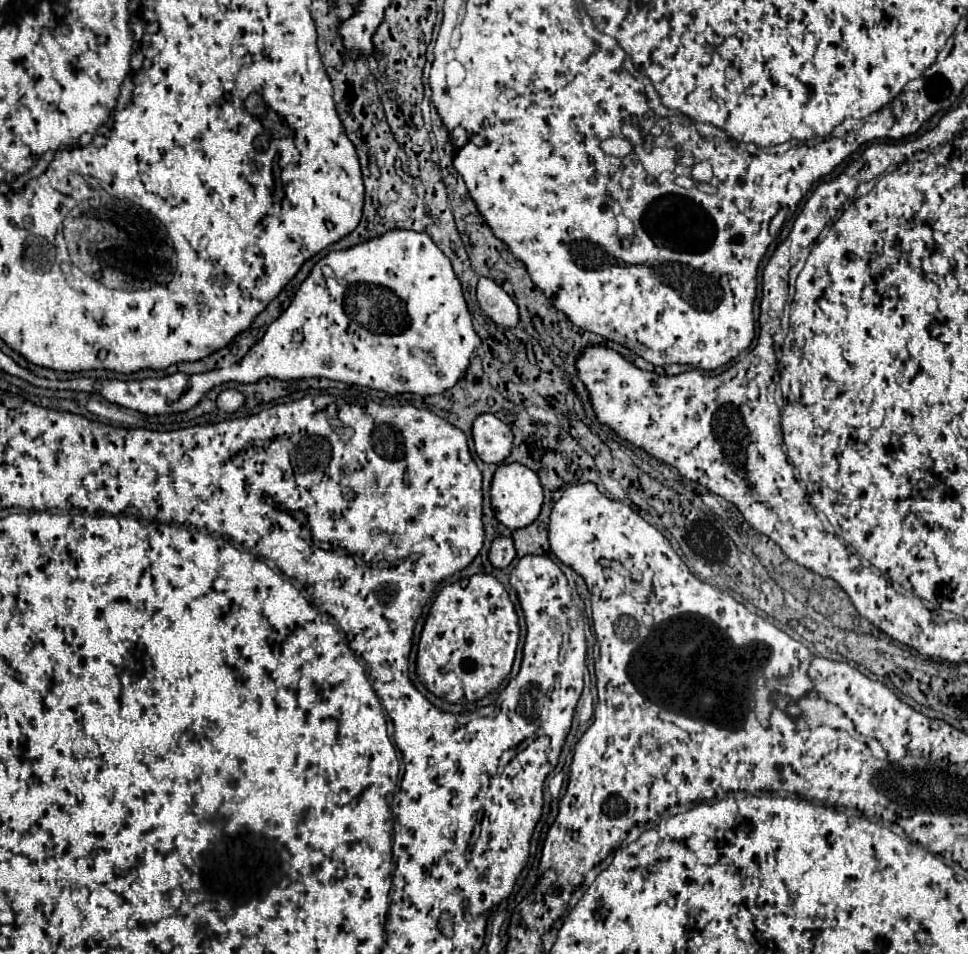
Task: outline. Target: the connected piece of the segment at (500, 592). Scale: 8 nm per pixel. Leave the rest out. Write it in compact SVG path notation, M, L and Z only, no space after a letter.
M489 574L463 578L447 584L429 610L419 640L417 676L429 692L447 702L481 700L511 672L517 642L519 622L505 586Z

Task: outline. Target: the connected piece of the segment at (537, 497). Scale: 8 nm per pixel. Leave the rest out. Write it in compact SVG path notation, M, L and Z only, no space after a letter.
M501 464L493 476L491 482L491 506L495 512L495 518L505 524L507 528L525 528L533 520L537 520L543 504L543 488L533 470L529 470L523 464Z

